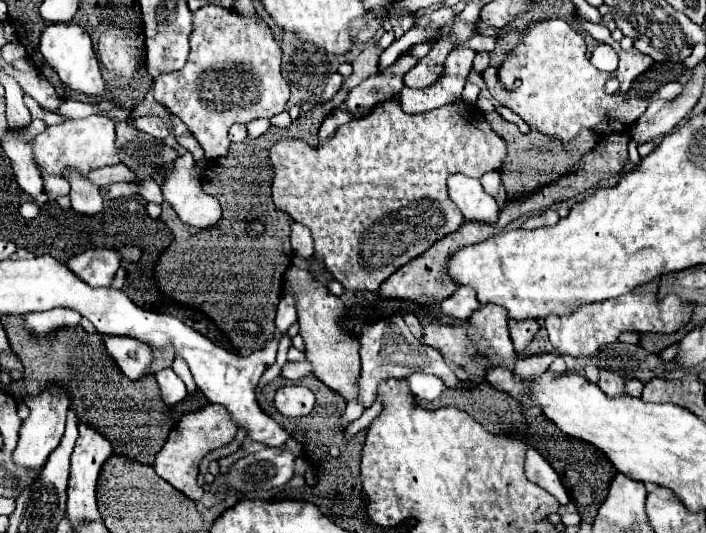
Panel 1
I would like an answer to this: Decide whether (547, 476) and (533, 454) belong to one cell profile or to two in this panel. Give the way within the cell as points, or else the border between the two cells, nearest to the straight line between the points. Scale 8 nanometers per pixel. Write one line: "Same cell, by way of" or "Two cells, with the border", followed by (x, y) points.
Same cell, by way of (540, 465)

